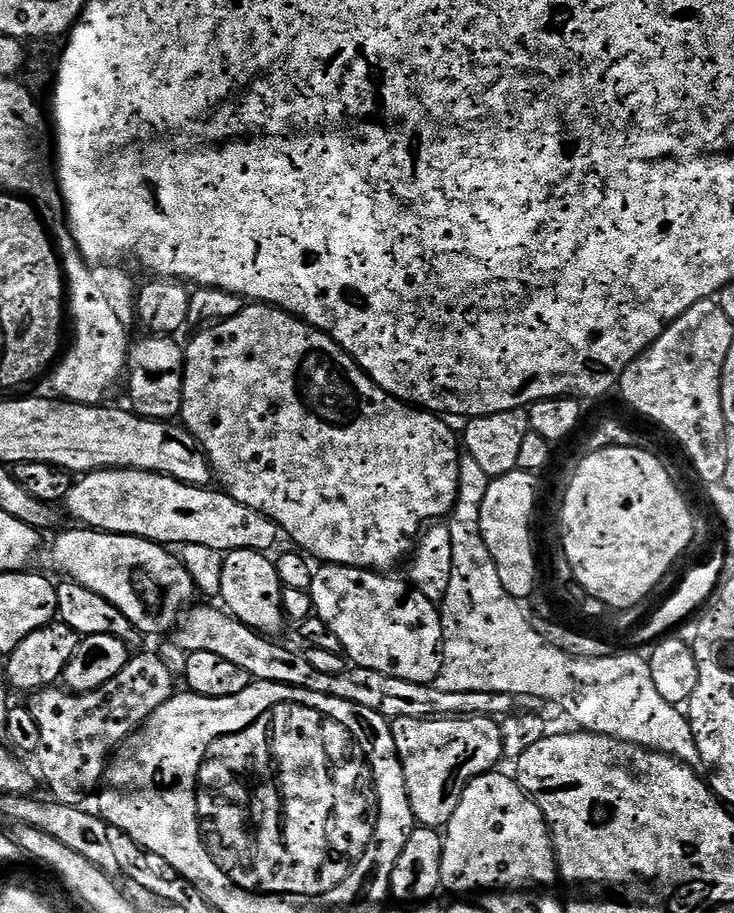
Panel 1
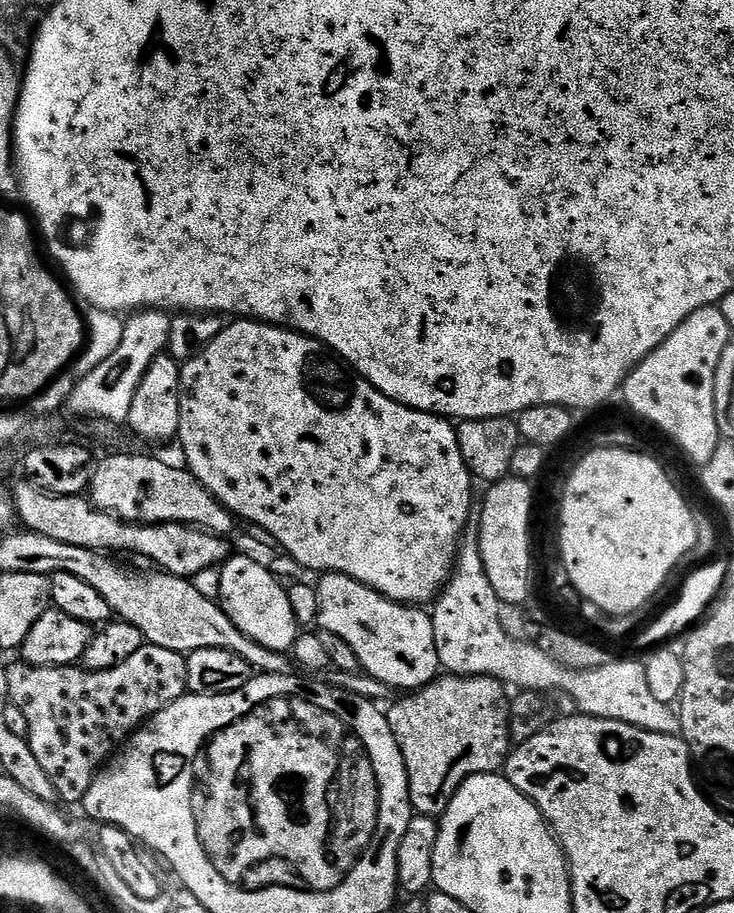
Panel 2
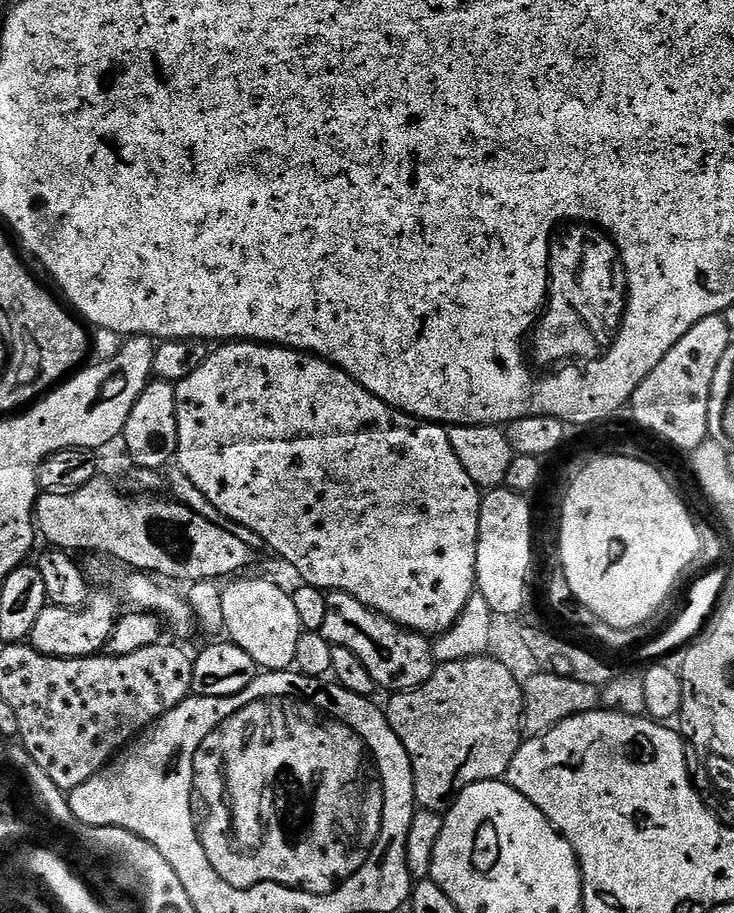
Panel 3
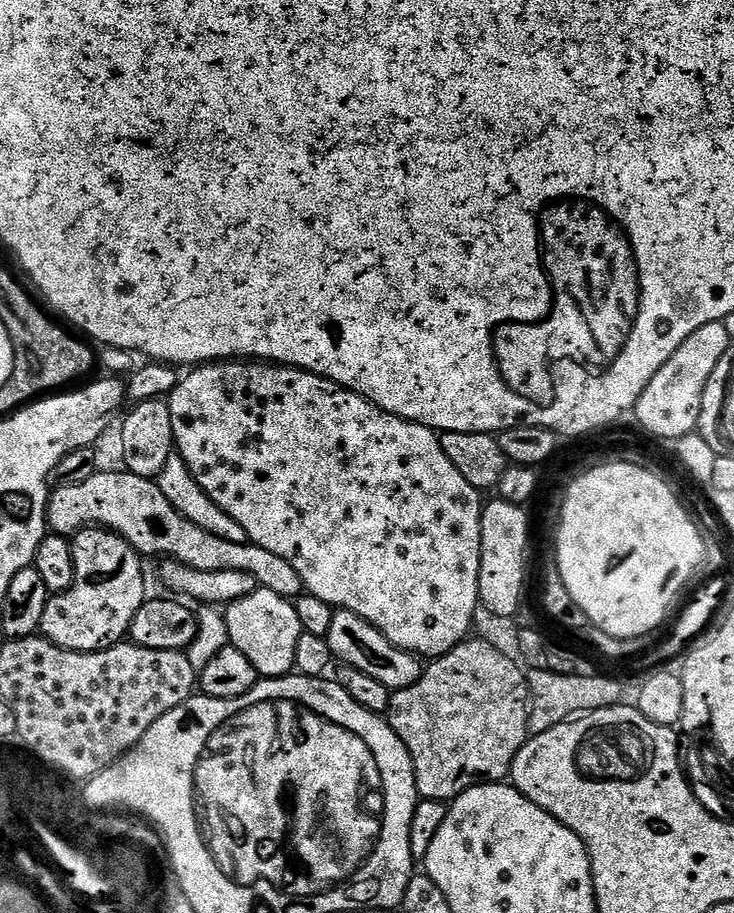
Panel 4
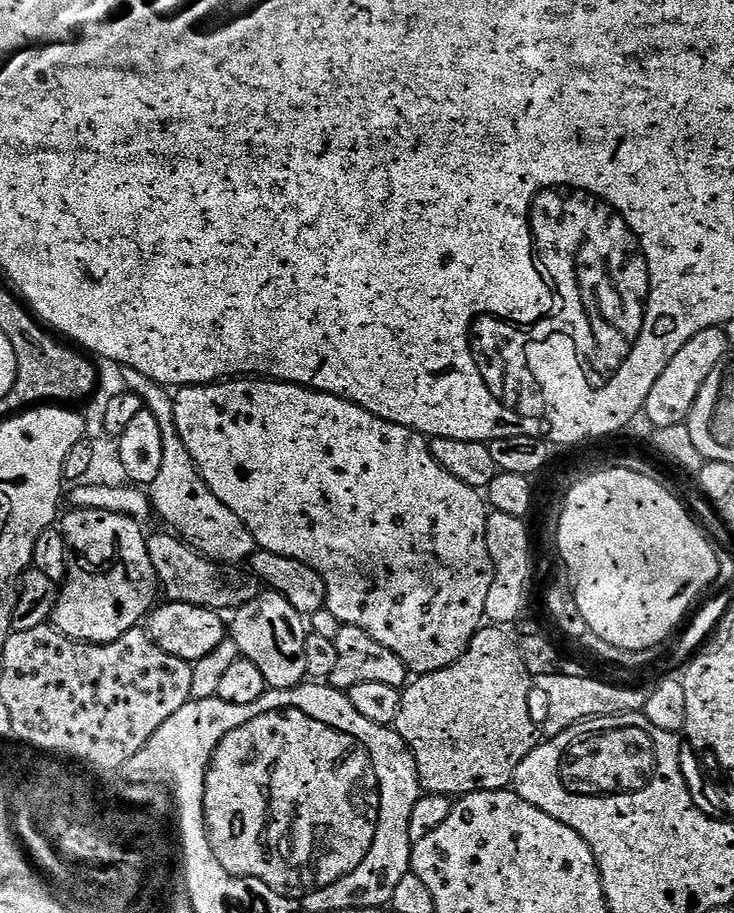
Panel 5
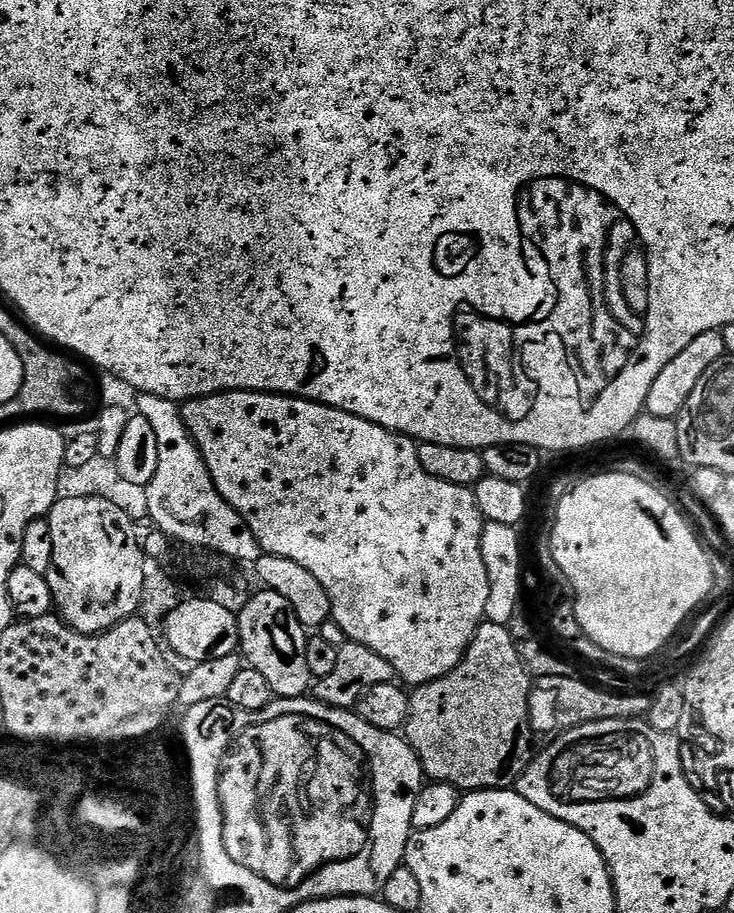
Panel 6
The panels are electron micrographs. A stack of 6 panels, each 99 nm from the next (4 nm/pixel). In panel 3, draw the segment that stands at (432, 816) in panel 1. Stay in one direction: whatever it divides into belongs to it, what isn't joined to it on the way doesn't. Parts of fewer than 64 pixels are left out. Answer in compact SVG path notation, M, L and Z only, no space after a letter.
M491 654L437 663L426 683L387 697L388 725L398 734L412 759L412 785L416 804L431 812L447 813L466 786L507 777L510 762L522 743L524 690L510 671Z

